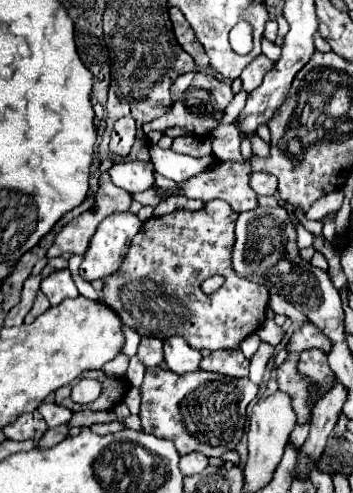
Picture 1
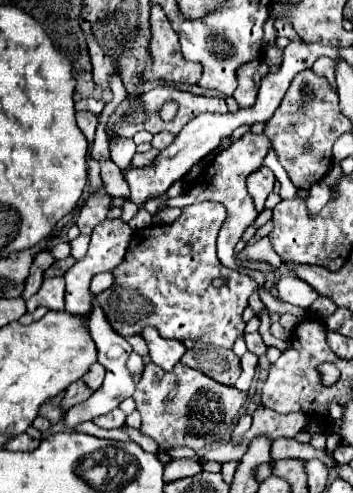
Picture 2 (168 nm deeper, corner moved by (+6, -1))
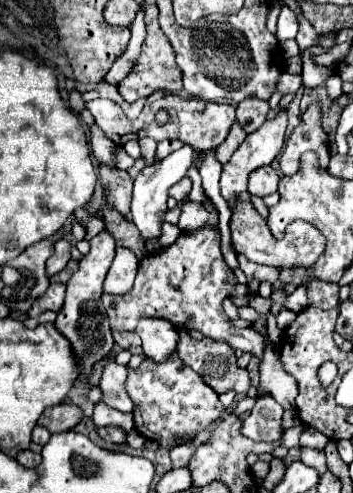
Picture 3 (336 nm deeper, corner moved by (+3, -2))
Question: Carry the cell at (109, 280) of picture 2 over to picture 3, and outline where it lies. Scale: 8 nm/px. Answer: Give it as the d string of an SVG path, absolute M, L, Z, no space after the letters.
M119 247L117 255L111 263L111 269L105 277L105 293L127 293L133 287L135 273L137 273L137 257L131 249Z

